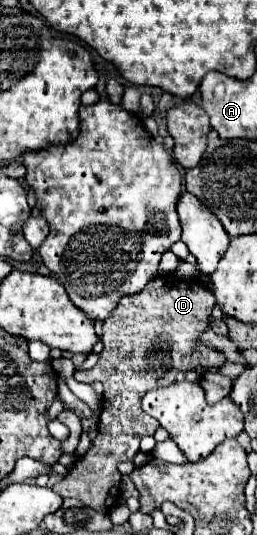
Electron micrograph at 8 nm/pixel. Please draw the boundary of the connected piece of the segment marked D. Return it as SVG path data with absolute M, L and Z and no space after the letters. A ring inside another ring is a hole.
M156 276L142 292L120 300L118 308L102 326L104 350L98 364L90 370L74 372L78 382L98 380L104 384L98 436L86 456L78 458L70 474L52 488L54 492L62 498L76 498L106 514L118 504L122 478L116 468L118 462L134 460L140 452L140 438L146 434L152 436L160 428L158 420L148 416L140 406L144 392L172 384L176 372L196 370L196 366L214 368L226 362L222 352L200 344L214 304L214 294L202 282L180 280L176 276Z

